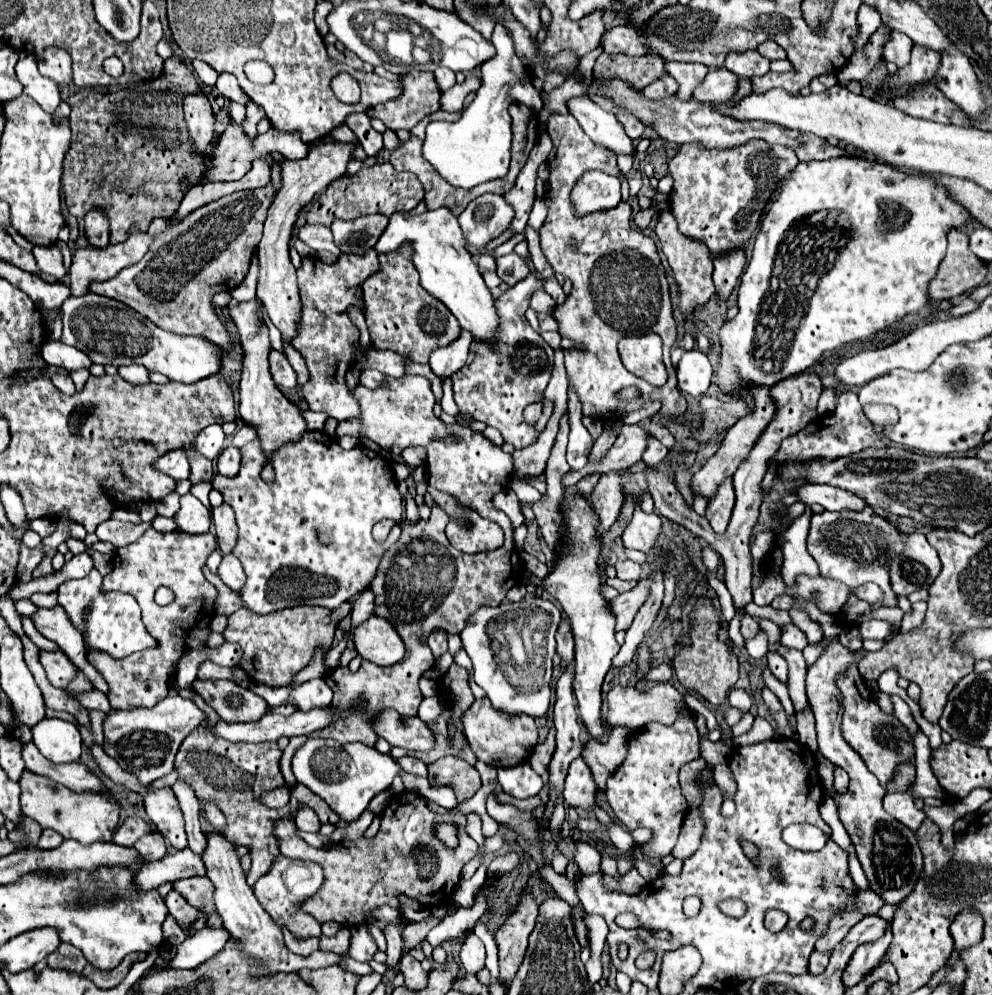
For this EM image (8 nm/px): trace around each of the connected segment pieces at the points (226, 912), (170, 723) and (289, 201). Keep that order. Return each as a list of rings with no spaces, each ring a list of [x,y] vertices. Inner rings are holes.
[[[208,804],[204,808],[206,816],[208,816],[208,822],[212,824],[212,834],[208,836],[208,850],[204,852],[202,860],[204,864],[208,864],[208,872],[206,876],[212,880],[214,884],[214,902],[216,902],[216,910],[218,914],[222,916],[224,920],[224,928],[234,936],[238,938],[242,944],[238,946],[240,950],[252,954],[254,958],[260,958],[264,960],[264,966],[258,966],[254,968],[252,972],[256,976],[262,976],[262,974],[272,974],[272,972],[288,972],[288,970],[300,970],[300,968],[322,968],[322,966],[330,966],[330,964],[336,964],[340,962],[342,958],[346,958],[348,954],[326,954],[322,950],[316,950],[314,954],[310,954],[308,958],[306,956],[298,956],[298,954],[292,954],[286,944],[284,944],[284,938],[282,938],[282,930],[280,926],[276,926],[276,922],[272,920],[272,916],[268,916],[268,912],[264,912],[264,908],[260,908],[252,888],[246,884],[246,876],[242,872],[242,866],[240,866],[240,858],[236,856],[236,850],[234,850],[234,844],[230,844],[222,834],[220,830],[224,828],[224,814],[214,806],[214,804]]]
[[[164,698],[154,708],[136,710],[110,710],[104,722],[104,752],[114,758],[120,768],[132,772],[142,786],[172,772],[174,756],[182,740],[200,724],[206,722],[206,714],[188,698]]]
[[[316,140],[310,144],[308,156],[302,160],[284,160],[280,166],[282,186],[268,210],[268,218],[264,224],[264,236],[258,244],[260,254],[260,276],[258,276],[258,298],[264,304],[272,324],[282,332],[284,338],[292,340],[296,334],[296,324],[300,318],[300,296],[296,286],[296,268],[290,262],[290,238],[294,234],[294,226],[298,214],[312,202],[312,198],[322,192],[332,180],[340,178],[346,172],[346,164],[352,160],[358,142],[336,142],[336,140]]]

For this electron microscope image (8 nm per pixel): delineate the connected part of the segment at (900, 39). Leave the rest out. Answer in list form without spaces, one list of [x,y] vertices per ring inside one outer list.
[[[894,30],[890,40],[888,40],[888,44],[884,46],[882,58],[888,60],[888,62],[898,64],[898,68],[904,68],[910,62],[910,48],[912,46],[914,46],[914,42],[908,36],[904,36],[904,34]]]

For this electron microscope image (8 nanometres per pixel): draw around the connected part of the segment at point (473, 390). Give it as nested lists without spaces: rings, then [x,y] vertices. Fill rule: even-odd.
[[[528,276],[516,286],[512,286],[508,292],[504,292],[496,300],[498,316],[502,320],[502,336],[498,350],[492,350],[486,344],[474,342],[470,346],[470,354],[466,360],[466,366],[452,376],[454,384],[454,400],[460,408],[460,412],[472,414],[476,420],[486,422],[488,426],[494,426],[502,432],[504,440],[514,444],[514,448],[524,448],[536,442],[538,432],[534,426],[528,426],[522,418],[522,410],[542,400],[542,394],[550,382],[552,368],[554,368],[554,350],[542,340],[538,332],[534,332],[526,320],[526,310],[530,308],[528,300],[532,298],[532,292],[544,290],[544,278]]]

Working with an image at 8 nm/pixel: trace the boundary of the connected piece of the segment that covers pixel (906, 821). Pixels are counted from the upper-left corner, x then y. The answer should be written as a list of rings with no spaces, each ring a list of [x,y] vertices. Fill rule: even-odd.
[[[914,782],[904,792],[890,792],[890,794],[886,794],[884,796],[884,810],[888,814],[892,814],[898,822],[908,826],[912,832],[916,832],[920,828],[920,824],[924,822],[926,814],[914,806],[914,802],[912,802],[912,788],[914,788]]]

